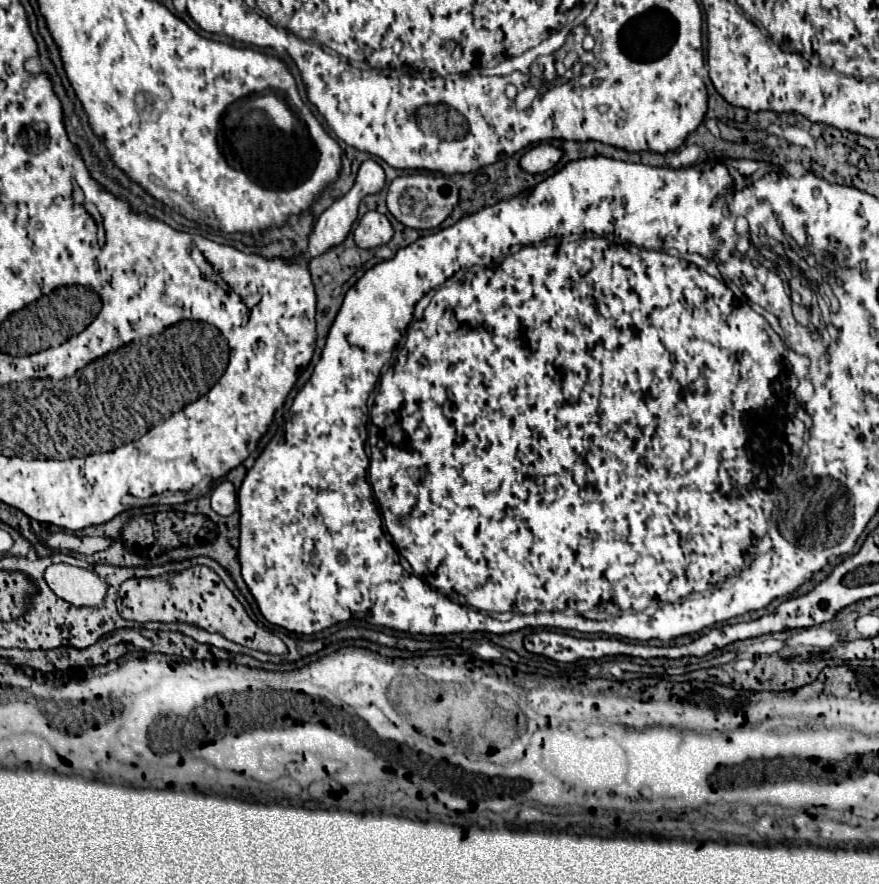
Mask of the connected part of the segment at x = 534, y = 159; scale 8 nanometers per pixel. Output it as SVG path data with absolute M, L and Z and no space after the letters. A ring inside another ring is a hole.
M539 144L521 156L521 168L529 174L543 174L551 170L563 156L563 150L553 144Z

